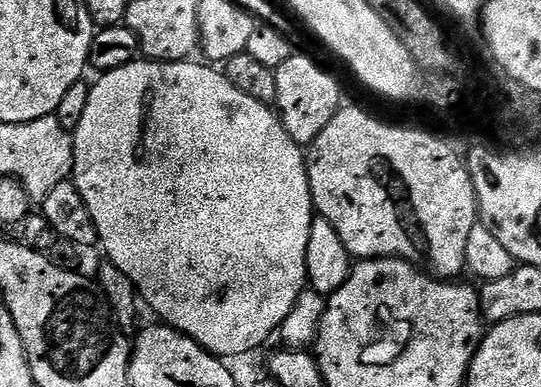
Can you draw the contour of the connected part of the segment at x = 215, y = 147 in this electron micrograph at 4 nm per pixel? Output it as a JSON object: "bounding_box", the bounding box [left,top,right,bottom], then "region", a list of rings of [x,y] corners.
{"bounding_box":[70,60,314,360],"region":[[[137,60],[126,64],[122,68],[114,68],[110,72],[100,74],[97,77],[97,82],[93,81],[91,83],[88,99],[86,100],[86,112],[82,112],[82,120],[78,120],[78,128],[72,134],[73,168],[70,178],[71,181],[76,183],[82,200],[86,200],[86,208],[90,208],[90,216],[94,220],[99,245],[101,247],[104,245],[104,250],[108,253],[106,255],[107,261],[113,262],[122,272],[126,272],[126,276],[130,276],[130,280],[135,284],[143,305],[145,302],[160,317],[157,319],[161,323],[182,331],[187,338],[192,338],[197,342],[203,350],[209,350],[211,354],[216,355],[221,360],[229,360],[228,358],[240,358],[243,354],[248,354],[251,350],[258,349],[271,334],[273,337],[279,331],[282,320],[286,320],[286,316],[290,316],[290,308],[294,308],[294,300],[298,300],[298,296],[306,289],[308,281],[306,244],[310,244],[310,224],[314,217],[314,207],[312,205],[310,184],[308,183],[308,163],[305,151],[292,139],[290,132],[286,132],[286,128],[280,123],[279,113],[272,106],[267,106],[250,96],[246,96],[246,92],[238,92],[238,88],[234,88],[234,84],[230,84],[230,80],[219,69],[213,68],[203,61],[200,61],[201,63],[196,61],[153,62],[151,60]]]}

